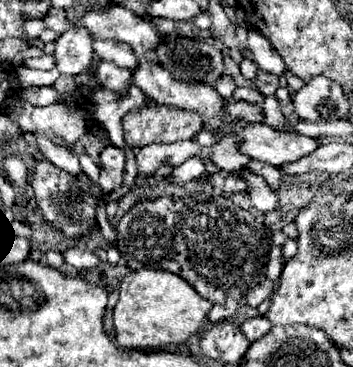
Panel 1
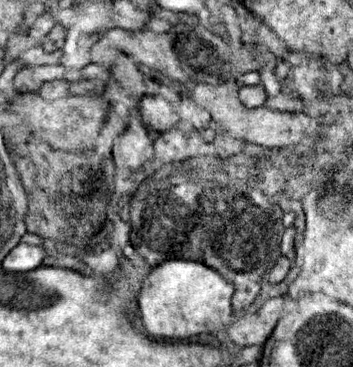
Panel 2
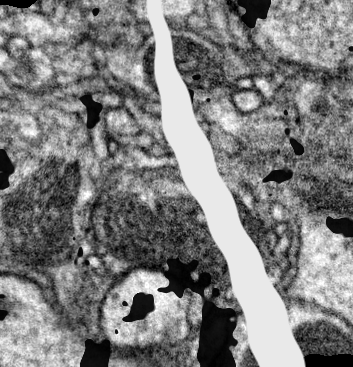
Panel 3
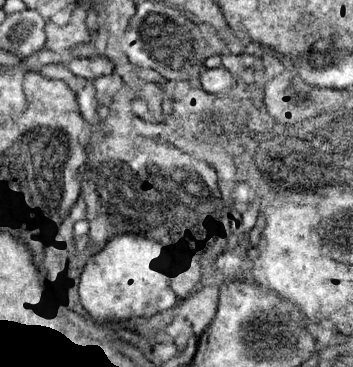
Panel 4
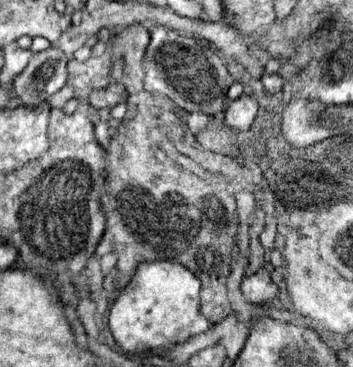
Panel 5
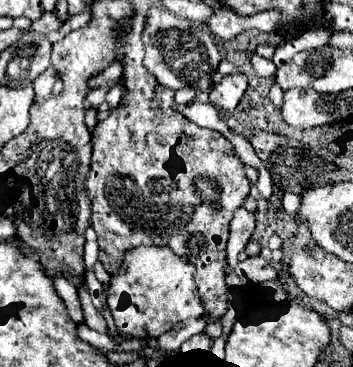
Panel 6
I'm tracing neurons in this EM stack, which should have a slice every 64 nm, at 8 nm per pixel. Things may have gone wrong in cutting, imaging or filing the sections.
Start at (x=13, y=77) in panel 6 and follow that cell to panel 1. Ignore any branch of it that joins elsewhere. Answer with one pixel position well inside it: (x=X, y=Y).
(x=74, y=51)

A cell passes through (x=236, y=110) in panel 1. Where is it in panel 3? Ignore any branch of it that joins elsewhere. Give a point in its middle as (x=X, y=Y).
(x=246, y=100)

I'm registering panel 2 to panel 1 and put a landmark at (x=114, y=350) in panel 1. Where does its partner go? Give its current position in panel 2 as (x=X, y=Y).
(x=148, y=341)

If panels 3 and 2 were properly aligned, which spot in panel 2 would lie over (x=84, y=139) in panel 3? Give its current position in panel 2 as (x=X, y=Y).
(x=118, y=128)

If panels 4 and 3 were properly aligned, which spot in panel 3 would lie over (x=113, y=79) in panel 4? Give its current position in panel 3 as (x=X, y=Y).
(x=120, y=113)

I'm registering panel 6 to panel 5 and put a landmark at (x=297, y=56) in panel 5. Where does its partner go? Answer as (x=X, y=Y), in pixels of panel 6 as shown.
(x=286, y=48)

